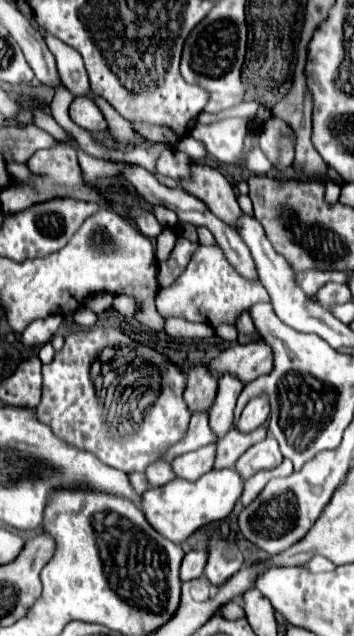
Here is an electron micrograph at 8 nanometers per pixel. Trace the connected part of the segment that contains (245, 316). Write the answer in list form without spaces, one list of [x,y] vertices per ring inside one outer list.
[[[244,310],[242,312],[242,316],[238,318],[238,322],[236,322],[236,330],[238,330],[238,336],[248,336],[248,334],[252,334],[254,336],[254,324],[252,324],[252,320],[250,320],[250,314]]]

